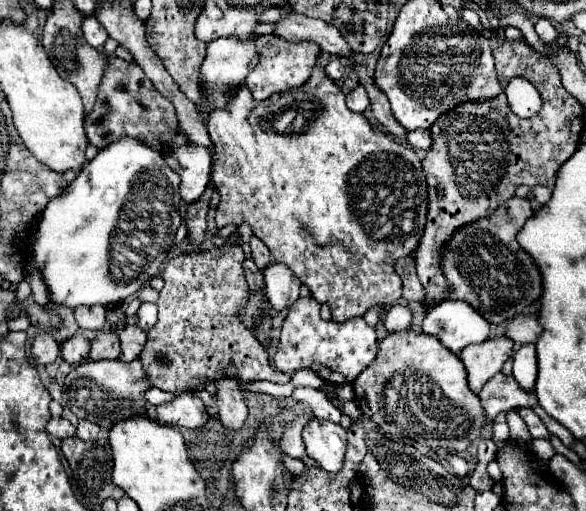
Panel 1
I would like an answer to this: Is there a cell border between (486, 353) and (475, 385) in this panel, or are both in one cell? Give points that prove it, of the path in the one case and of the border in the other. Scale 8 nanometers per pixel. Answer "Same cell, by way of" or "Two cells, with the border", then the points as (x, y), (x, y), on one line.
Same cell, by way of (482, 369)

